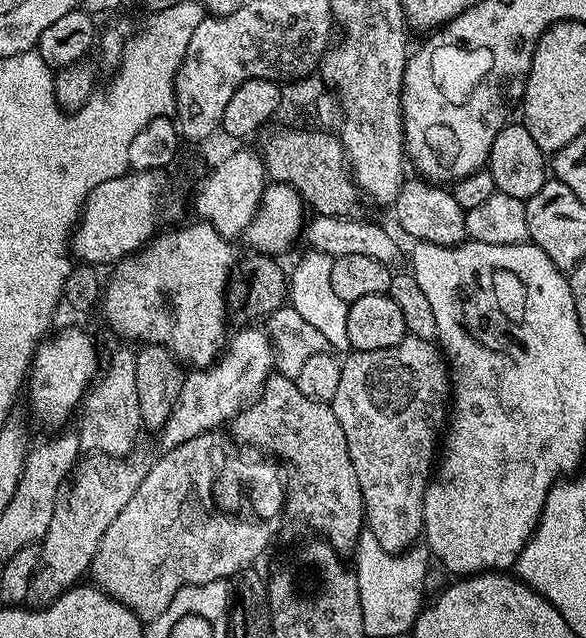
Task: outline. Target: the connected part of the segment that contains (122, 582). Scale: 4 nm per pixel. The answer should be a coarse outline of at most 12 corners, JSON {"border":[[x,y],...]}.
{"border":[[226,432],[164,450],[92,582],[142,621],[256,564],[280,466]]}

